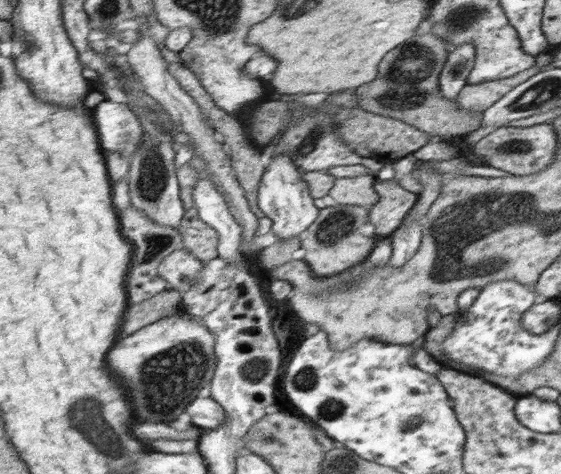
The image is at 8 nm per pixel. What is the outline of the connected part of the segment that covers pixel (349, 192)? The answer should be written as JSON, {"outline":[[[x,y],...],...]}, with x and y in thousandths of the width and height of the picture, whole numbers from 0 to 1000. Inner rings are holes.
{"outline":[[[654,365],[652,371],[633,376],[604,376],[586,401],[586,414],[601,428],[617,428],[640,435],[667,432],[676,424],[676,411],[667,405],[665,392],[672,386],[668,369]]]}

